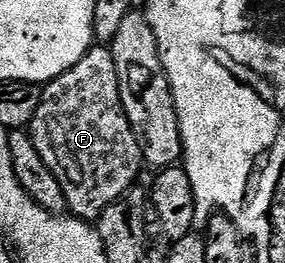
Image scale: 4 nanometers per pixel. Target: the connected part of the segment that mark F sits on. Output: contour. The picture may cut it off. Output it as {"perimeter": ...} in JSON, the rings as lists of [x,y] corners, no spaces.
{"perimeter":[[[94,47],[63,75],[48,82],[42,88],[41,102],[33,116],[33,122],[27,126],[27,132],[33,138],[35,147],[47,163],[47,167],[59,179],[68,212],[72,216],[90,223],[96,222],[111,203],[115,203],[129,189],[138,184],[137,176],[143,170],[141,143],[125,114],[119,91],[119,75],[115,69],[113,50],[109,47]]]}

